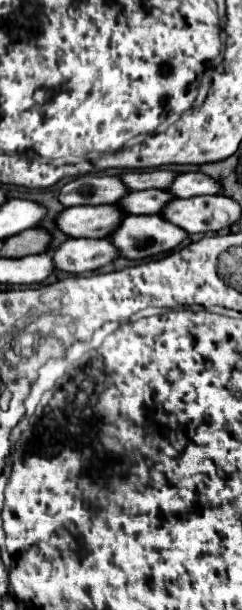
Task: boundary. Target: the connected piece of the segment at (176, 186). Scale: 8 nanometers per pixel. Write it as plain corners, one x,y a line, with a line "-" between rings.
186,172
176,176
176,182
168,188
176,198
192,198
200,194
222,194
224,186
202,172

